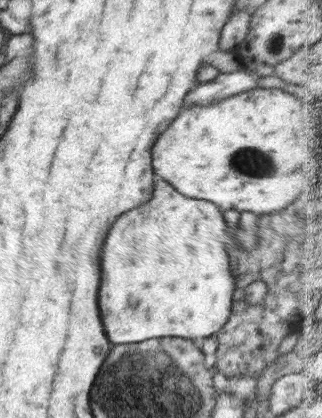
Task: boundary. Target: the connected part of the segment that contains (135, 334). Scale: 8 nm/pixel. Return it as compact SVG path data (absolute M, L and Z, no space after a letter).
M159 180L154 185L154 194L150 197L150 201L120 214L118 220L112 223L110 231L104 239L101 247L101 284L98 293L98 304L101 315L101 322L104 326L105 333L112 345L124 344L128 342L142 342L148 339L160 339L164 336L178 336L178 338L203 338L213 336L224 328L229 320L231 309L233 306L233 296L235 292L235 272L232 267L232 248L229 248L228 232L230 226L224 217L223 211L213 202L188 198L180 194L169 182Z

